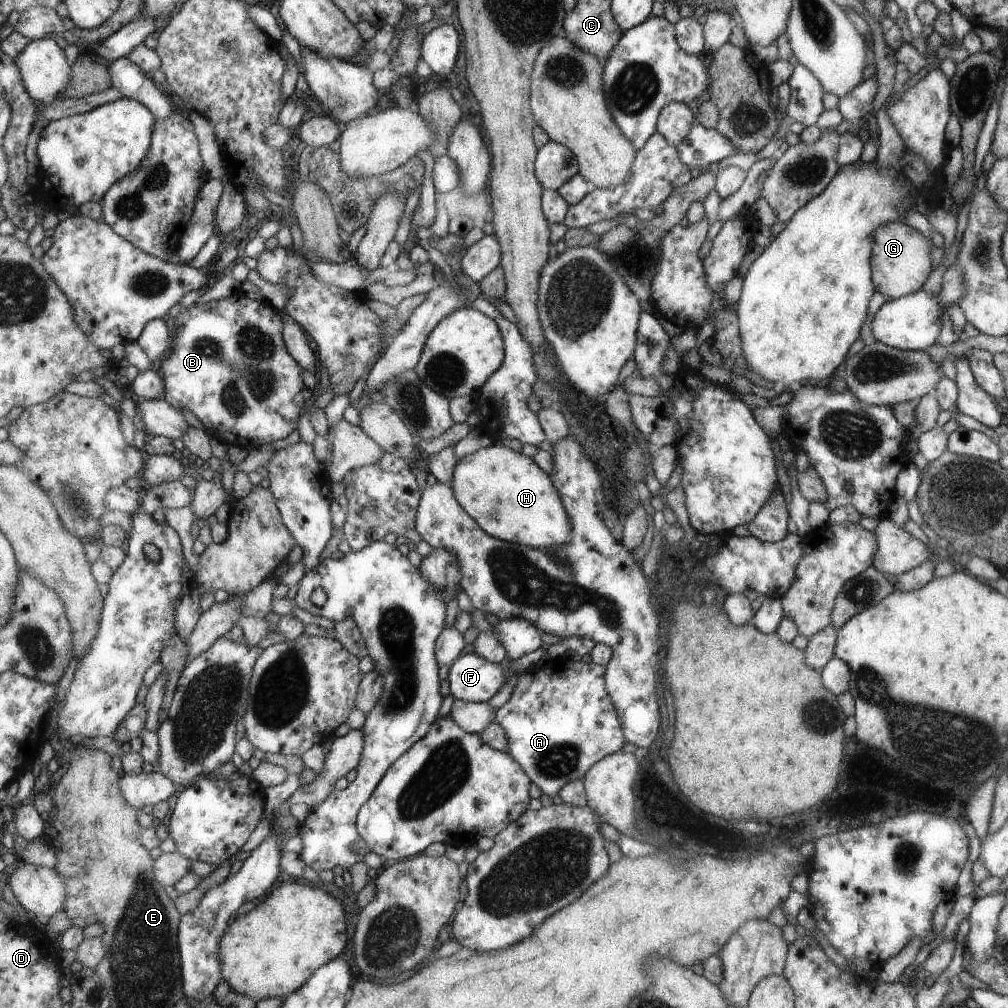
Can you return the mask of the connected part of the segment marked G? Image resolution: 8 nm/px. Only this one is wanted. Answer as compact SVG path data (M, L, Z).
M887 222L871 232L871 276L874 277L875 292L879 292L883 297L896 299L921 289L921 284L931 272L931 263L929 244L919 232L905 226L905 223Z

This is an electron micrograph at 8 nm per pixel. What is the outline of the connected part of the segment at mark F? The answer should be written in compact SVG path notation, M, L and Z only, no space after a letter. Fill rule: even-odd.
M467 649L451 662L446 680L454 699L487 703L487 698L499 690L504 674L499 664L493 664Z

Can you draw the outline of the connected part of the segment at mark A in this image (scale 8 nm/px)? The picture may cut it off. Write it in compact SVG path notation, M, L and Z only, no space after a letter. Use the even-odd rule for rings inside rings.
M562 656L546 661L538 668L530 666L517 678L509 700L494 712L494 721L503 728L507 740L506 752L547 796L553 797L567 782L581 779L598 760L617 752L626 744L626 738L621 734L623 728L619 714L607 694L605 672L604 666L586 659L571 668L569 659Z

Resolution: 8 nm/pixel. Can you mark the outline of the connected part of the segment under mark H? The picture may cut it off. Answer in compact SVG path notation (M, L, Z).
M499 442L480 448L454 464L449 486L454 491L455 500L474 517L483 532L499 540L527 546L527 548L555 548L571 540L570 517L563 508L562 497L554 489L553 481L543 472L531 457L515 452Z

